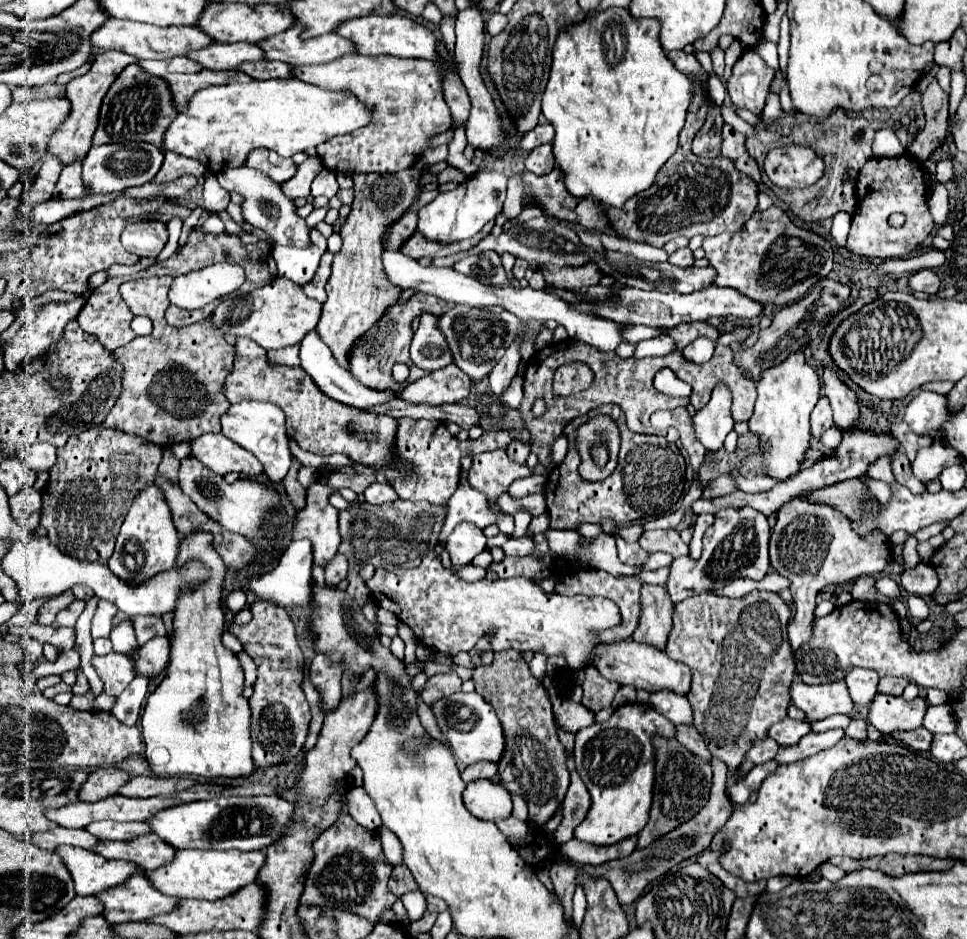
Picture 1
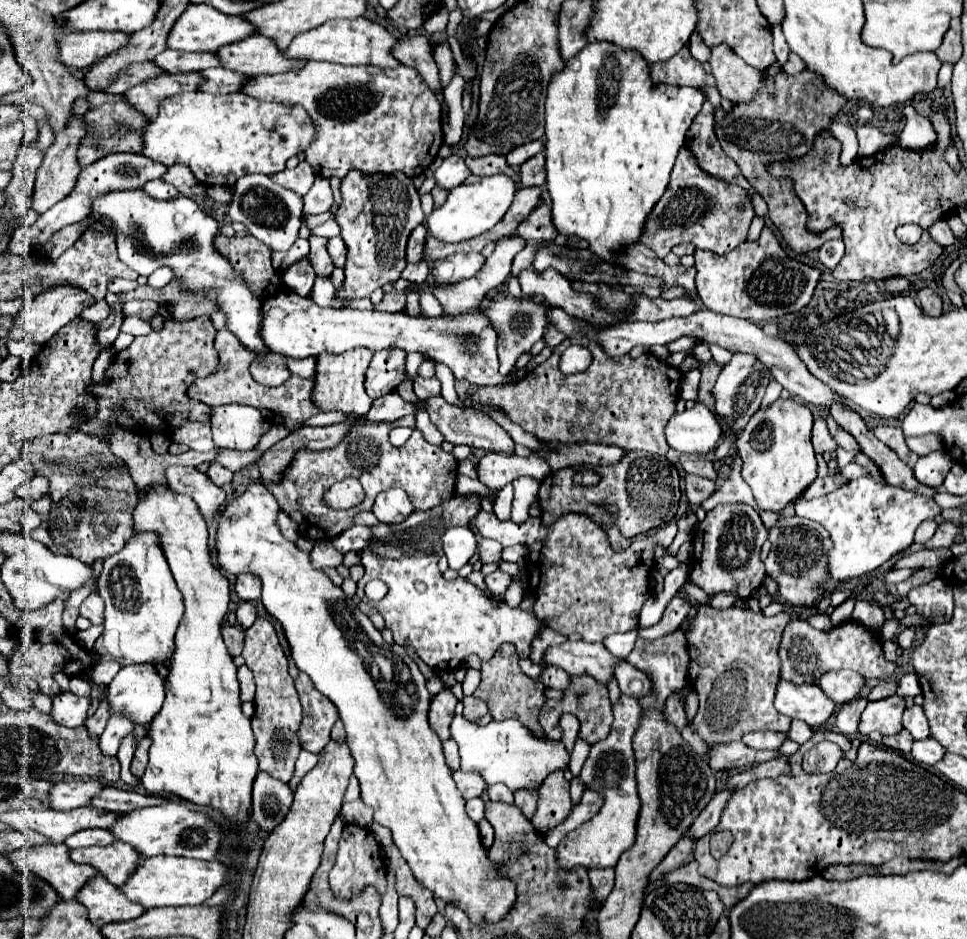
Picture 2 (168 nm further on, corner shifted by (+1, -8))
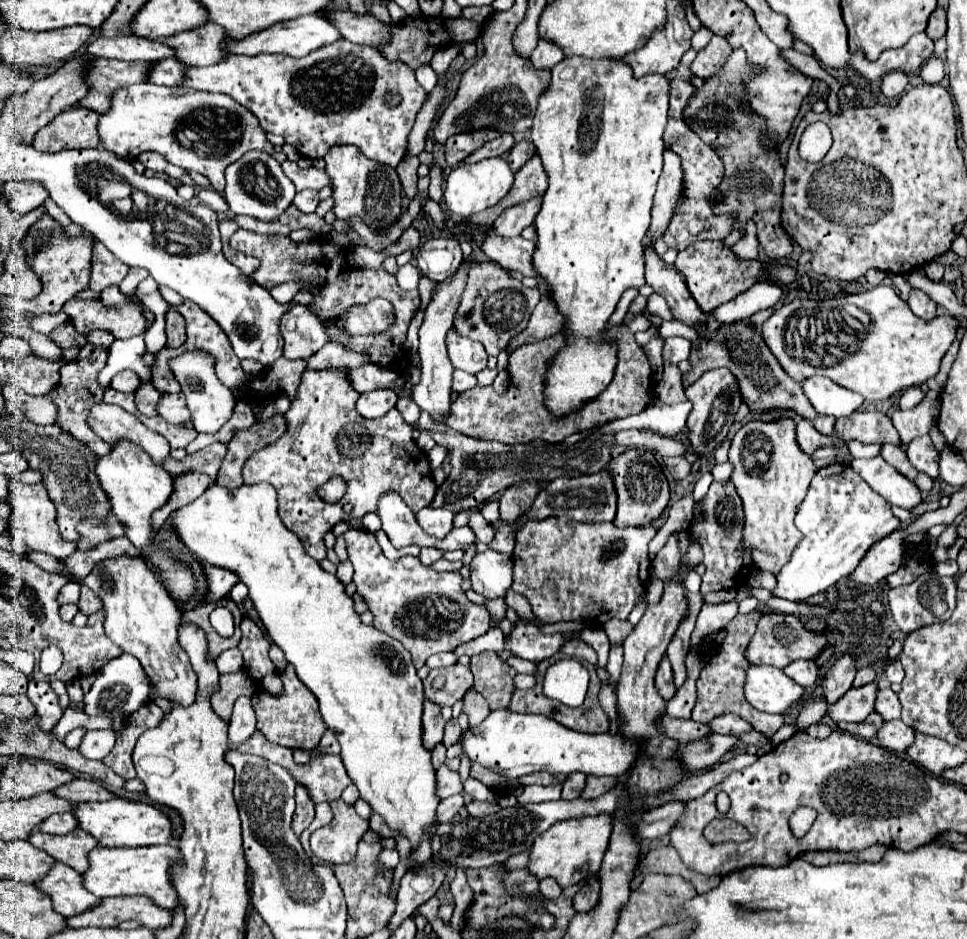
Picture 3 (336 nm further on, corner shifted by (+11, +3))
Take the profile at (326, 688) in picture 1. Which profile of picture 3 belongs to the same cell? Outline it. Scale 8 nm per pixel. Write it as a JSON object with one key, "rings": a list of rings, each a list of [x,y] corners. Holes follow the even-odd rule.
{"rings":[[[287,666],[281,672],[281,680],[283,680],[283,696],[281,698],[273,698],[265,692],[257,692],[253,694],[253,708],[257,714],[257,728],[273,742],[287,746],[287,748],[301,748],[301,750],[313,750],[323,732],[327,730],[321,714],[319,714],[319,706],[317,706],[317,698],[313,698],[311,690],[305,690],[305,686],[301,686],[301,680],[297,678],[293,666]]]}

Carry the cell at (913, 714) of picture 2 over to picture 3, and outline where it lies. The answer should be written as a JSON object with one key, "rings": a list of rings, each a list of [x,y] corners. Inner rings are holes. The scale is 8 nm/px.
{"rings":[[[883,686],[881,694],[877,694],[877,712],[885,720],[899,720],[901,718],[901,702],[899,702],[897,694],[887,686]]]}

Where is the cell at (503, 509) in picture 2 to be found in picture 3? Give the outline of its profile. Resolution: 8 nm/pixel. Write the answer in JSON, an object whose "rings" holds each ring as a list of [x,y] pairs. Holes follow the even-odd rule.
{"rings":[[[487,500],[487,502],[481,506],[481,514],[485,516],[485,520],[495,522],[495,520],[499,518],[499,500]]]}

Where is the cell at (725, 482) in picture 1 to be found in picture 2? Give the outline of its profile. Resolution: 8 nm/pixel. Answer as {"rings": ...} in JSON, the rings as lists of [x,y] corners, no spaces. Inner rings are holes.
{"rings":[[[685,475],[685,495],[689,503],[701,503],[707,497],[711,497],[715,491],[715,485],[711,479],[697,477],[697,475]]]}

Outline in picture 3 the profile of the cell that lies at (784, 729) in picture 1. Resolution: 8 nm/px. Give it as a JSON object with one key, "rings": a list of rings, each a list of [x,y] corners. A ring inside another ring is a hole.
{"rings":[[[723,714],[721,718],[715,718],[711,724],[713,732],[717,734],[731,734],[731,736],[739,736],[739,734],[745,734],[749,730],[753,730],[753,726],[749,722],[745,722],[743,718],[739,718],[737,714]]]}

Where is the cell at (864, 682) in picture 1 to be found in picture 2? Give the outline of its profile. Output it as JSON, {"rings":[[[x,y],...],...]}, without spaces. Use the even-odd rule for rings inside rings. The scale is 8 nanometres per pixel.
{"rings":[[[831,671],[819,677],[817,685],[819,689],[823,689],[823,693],[827,693],[827,697],[843,705],[859,697],[859,691],[863,689],[865,679],[855,671]]]}

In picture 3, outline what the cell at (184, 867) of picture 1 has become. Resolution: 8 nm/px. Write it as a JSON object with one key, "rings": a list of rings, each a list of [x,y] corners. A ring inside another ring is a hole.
{"rings":[[[97,846],[89,858],[89,870],[83,874],[85,888],[97,894],[99,898],[107,896],[135,896],[143,894],[153,898],[153,902],[159,902],[159,906],[165,906],[169,910],[177,904],[177,892],[171,884],[171,868],[181,858],[181,852],[171,846],[141,846],[141,848],[103,848]]]}

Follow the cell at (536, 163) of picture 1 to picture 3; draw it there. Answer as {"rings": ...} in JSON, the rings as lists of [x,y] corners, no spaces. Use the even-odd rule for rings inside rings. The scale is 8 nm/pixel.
{"rings":[[[523,140],[523,142],[517,142],[517,144],[511,148],[507,162],[509,162],[511,170],[517,172],[517,170],[519,170],[519,168],[521,168],[533,154],[535,154],[535,146],[533,146],[531,142]]]}

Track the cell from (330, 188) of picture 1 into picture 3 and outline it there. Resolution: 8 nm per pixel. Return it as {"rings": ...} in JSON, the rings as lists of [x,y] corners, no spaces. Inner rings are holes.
{"rings":[[[301,190],[301,192],[297,192],[293,204],[295,204],[301,212],[315,212],[315,208],[317,208],[317,204],[319,204],[317,190]]]}

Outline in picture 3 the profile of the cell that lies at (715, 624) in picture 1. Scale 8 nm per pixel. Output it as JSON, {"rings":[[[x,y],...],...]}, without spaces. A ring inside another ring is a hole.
{"rings":[[[753,610],[749,614],[737,614],[723,630],[725,630],[725,638],[719,644],[717,652],[713,654],[713,660],[709,662],[709,666],[703,666],[701,676],[697,680],[697,704],[693,708],[691,720],[695,722],[703,722],[709,724],[713,718],[723,716],[725,712],[735,712],[741,718],[745,718],[749,724],[753,724],[755,730],[763,732],[765,736],[773,736],[777,728],[781,728],[783,724],[783,716],[775,716],[775,714],[767,714],[767,712],[759,712],[757,708],[753,708],[747,700],[745,700],[745,678],[747,678],[747,670],[749,670],[749,660],[745,656],[747,644],[753,638],[753,632],[757,630],[757,620],[763,616],[763,610]]]}

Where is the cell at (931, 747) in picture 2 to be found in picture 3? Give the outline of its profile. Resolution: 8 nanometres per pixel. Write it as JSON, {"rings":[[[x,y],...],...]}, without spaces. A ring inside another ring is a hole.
{"rings":[[[901,720],[885,722],[885,726],[881,728],[881,734],[877,738],[879,738],[881,746],[885,746],[893,752],[903,752],[913,744],[915,730],[909,728],[907,724],[903,724]]]}

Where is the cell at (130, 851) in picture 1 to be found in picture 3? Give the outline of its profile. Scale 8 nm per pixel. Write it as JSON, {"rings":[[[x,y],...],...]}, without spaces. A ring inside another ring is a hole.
{"rings":[[[75,830],[73,834],[65,836],[33,832],[29,836],[29,842],[33,842],[33,846],[45,850],[59,862],[65,862],[67,866],[79,870],[81,874],[89,868],[89,852],[99,846],[99,842],[85,830]]]}

